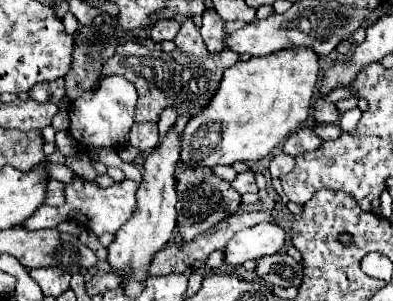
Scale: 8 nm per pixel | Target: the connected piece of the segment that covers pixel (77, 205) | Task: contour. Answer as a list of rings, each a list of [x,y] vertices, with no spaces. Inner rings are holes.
[[[75,176],[69,184],[63,188],[65,204],[61,206],[39,206],[31,218],[25,220],[23,228],[27,230],[39,230],[39,228],[55,228],[63,220],[75,220],[101,236],[103,232],[115,234],[133,214],[136,207],[136,194],[139,188],[139,182],[133,180],[124,180],[119,184],[113,184],[109,188],[101,188],[97,182],[83,180],[81,176]]]

